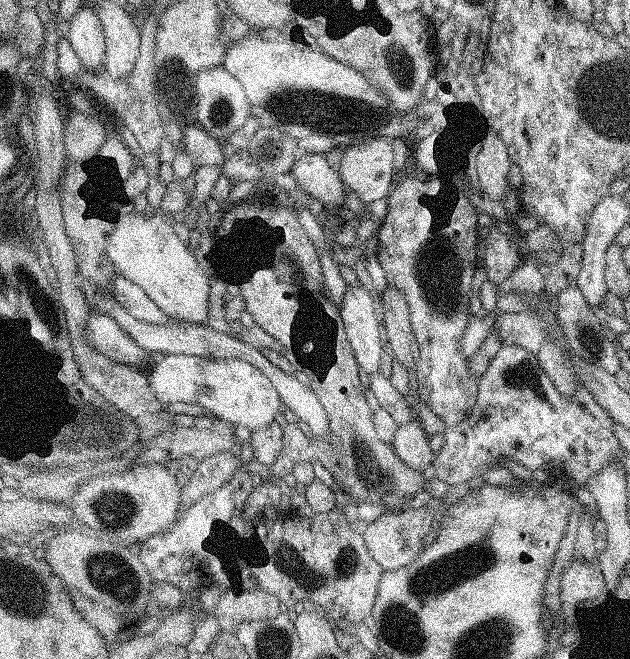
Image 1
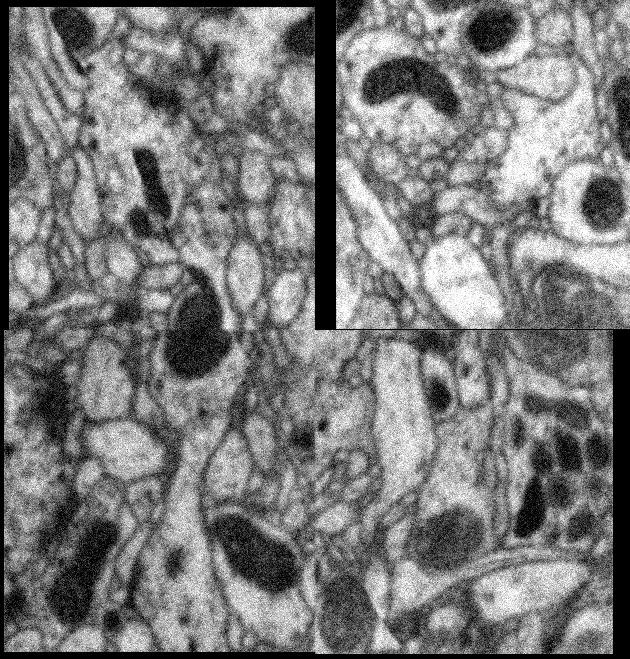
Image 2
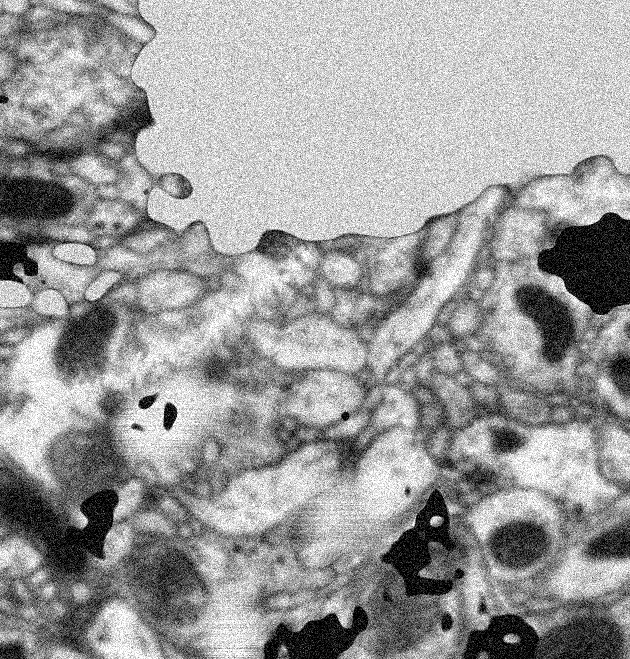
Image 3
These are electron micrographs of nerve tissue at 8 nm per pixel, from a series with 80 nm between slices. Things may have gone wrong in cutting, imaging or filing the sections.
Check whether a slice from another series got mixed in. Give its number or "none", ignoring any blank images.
none

